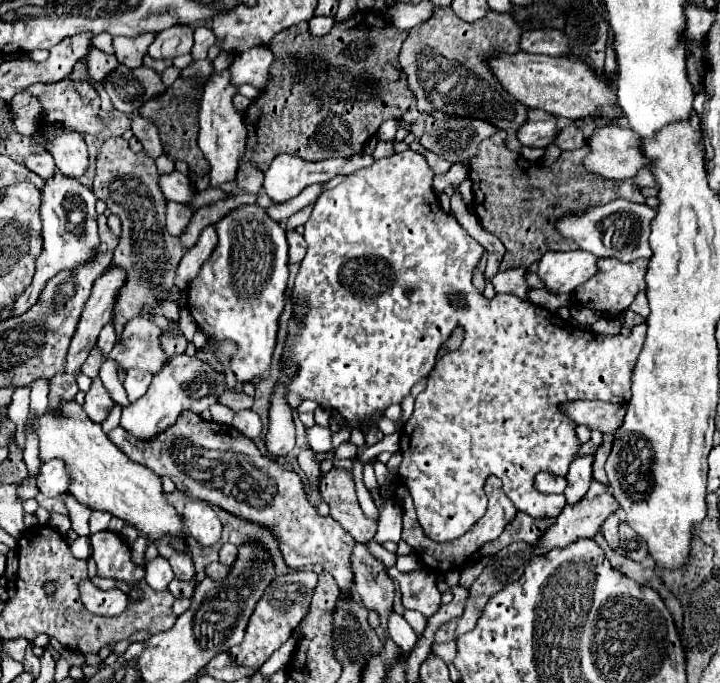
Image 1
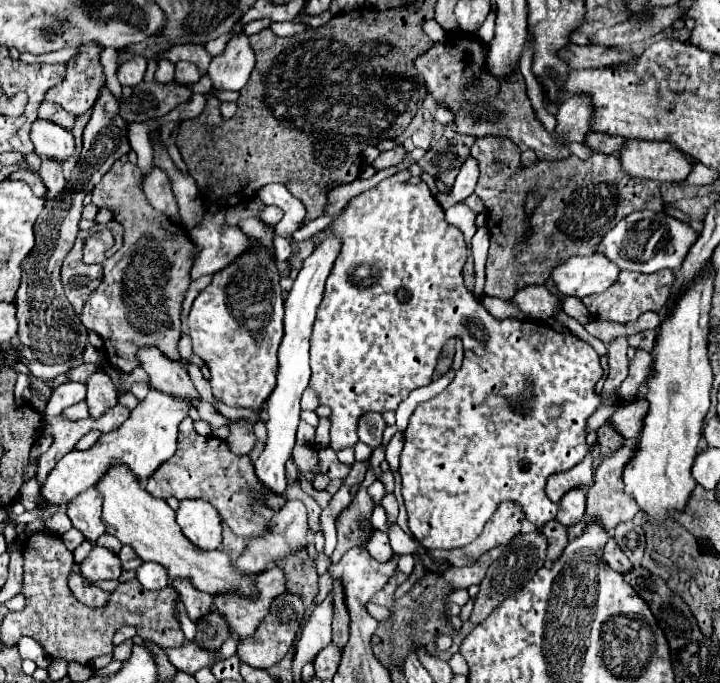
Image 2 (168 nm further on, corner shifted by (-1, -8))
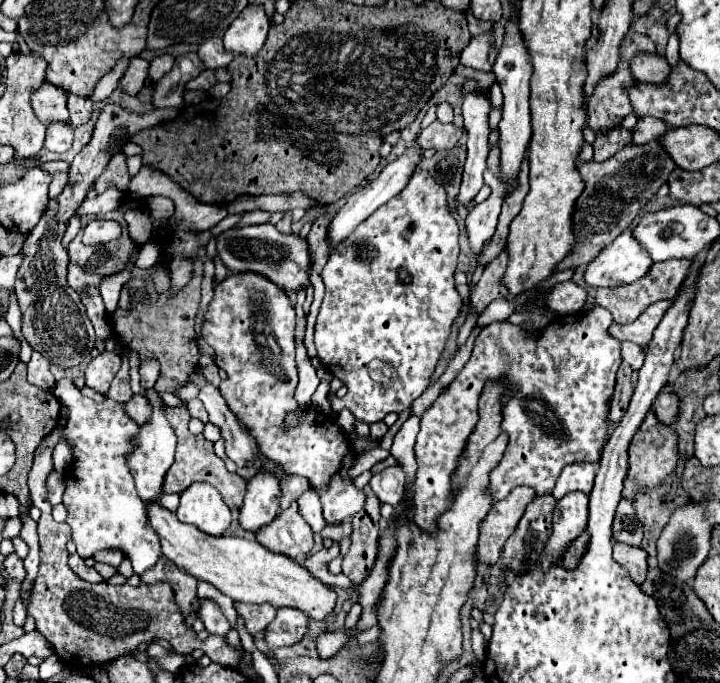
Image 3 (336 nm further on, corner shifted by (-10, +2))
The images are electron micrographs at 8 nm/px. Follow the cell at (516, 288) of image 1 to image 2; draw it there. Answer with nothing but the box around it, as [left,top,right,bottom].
[512,285,562,321]

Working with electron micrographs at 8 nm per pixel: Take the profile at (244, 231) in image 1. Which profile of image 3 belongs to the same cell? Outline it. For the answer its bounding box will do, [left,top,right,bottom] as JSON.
[201,271,365,523]

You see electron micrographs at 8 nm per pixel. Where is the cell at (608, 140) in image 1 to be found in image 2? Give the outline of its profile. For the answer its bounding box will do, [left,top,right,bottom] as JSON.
[622,139,694,181]

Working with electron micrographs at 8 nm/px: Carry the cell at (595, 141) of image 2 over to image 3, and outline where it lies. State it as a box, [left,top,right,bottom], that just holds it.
[631,117,667,145]

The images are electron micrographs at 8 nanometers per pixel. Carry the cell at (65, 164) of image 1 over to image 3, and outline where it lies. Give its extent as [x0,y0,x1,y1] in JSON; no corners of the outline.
[31,81,69,125]

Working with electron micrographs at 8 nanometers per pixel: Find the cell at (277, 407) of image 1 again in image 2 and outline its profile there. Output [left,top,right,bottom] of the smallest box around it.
[254,237,340,495]

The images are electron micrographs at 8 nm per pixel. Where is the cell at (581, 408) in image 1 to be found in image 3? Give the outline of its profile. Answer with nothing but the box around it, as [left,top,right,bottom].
[651,391,679,425]

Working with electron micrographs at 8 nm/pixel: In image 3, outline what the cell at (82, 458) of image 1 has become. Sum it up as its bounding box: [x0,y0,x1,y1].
[145,501,337,619]

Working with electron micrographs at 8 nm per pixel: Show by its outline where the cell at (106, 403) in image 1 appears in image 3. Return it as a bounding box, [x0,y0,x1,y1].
[85,351,121,395]

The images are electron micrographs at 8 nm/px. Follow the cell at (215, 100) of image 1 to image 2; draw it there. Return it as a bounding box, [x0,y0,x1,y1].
[208,35,254,91]

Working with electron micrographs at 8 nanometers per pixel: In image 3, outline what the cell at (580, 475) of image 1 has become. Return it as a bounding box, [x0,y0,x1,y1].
[539,493,587,567]

